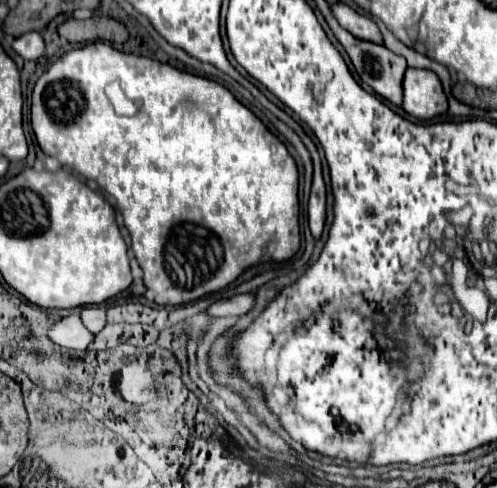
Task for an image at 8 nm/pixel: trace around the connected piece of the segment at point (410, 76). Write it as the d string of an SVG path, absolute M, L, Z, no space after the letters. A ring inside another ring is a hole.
M408 68L404 74L402 90L402 108L418 120L430 120L448 110L442 84L432 70Z

